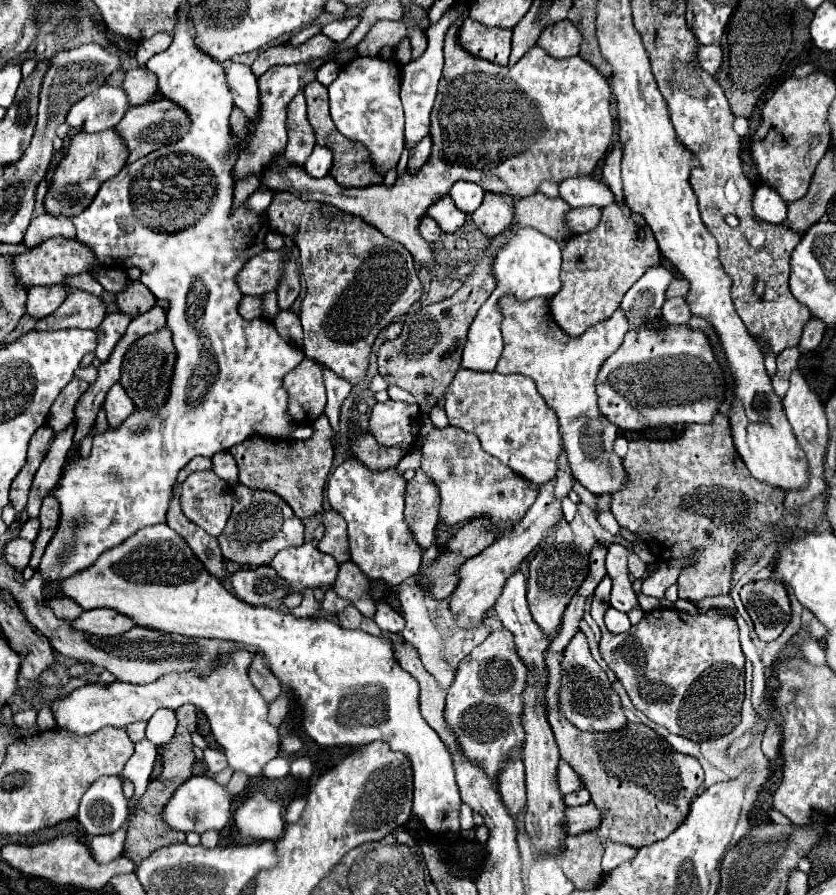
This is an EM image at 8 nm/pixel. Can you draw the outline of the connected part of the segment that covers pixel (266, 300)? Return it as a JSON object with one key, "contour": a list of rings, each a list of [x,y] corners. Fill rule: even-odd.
{"contour":[[[276,292],[262,294],[262,296],[260,296],[260,300],[262,300],[262,304],[264,304],[264,318],[272,322],[272,320],[276,318],[276,314],[280,312],[280,308],[278,308],[278,302],[276,302]]]}

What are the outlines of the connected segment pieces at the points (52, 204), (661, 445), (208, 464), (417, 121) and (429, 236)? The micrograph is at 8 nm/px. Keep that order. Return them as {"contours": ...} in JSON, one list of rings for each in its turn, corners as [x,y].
{"contours":[[[[78,132],[72,140],[68,150],[64,152],[44,198],[44,208],[48,214],[52,216],[78,216],[80,212],[84,212],[98,188],[112,176],[116,176],[122,166],[126,164],[128,158],[128,148],[124,148],[124,144],[120,144],[120,136],[116,136],[116,132],[96,132],[96,134],[88,134],[88,132]]],[[[716,414],[712,424],[688,424],[684,428],[684,432],[678,436],[678,438],[672,438],[672,440],[648,440],[638,439],[630,441],[630,450],[628,454],[624,456],[622,460],[624,464],[624,470],[628,474],[628,482],[622,490],[618,492],[612,492],[610,498],[610,510],[614,514],[614,518],[618,520],[618,524],[622,528],[630,528],[630,531],[640,536],[640,540],[650,546],[652,554],[656,556],[656,560],[670,560],[674,556],[694,556],[694,562],[682,570],[676,586],[678,586],[678,596],[684,598],[684,600],[690,600],[694,604],[698,604],[700,600],[704,598],[712,598],[712,596],[722,596],[722,594],[728,594],[728,588],[730,588],[730,578],[732,578],[732,562],[736,558],[736,554],[740,550],[746,550],[746,548],[752,548],[752,544],[758,540],[758,534],[762,532],[764,526],[772,526],[778,522],[778,518],[782,518],[782,500],[784,500],[784,490],[782,488],[776,488],[776,486],[770,486],[770,484],[764,484],[764,482],[758,482],[756,478],[752,478],[752,474],[748,472],[746,464],[742,462],[742,458],[738,456],[734,444],[732,444],[732,436],[730,436],[730,424],[728,424],[728,418],[724,414]]],[[[198,456],[198,458],[192,458],[190,460],[190,464],[186,464],[186,468],[180,472],[180,476],[190,476],[192,472],[198,472],[198,470],[212,470],[212,460],[210,458],[202,458],[202,456]]],[[[452,4],[444,16],[428,28],[428,48],[426,52],[418,58],[418,60],[412,60],[408,62],[404,68],[402,68],[402,92],[400,92],[400,98],[402,98],[402,104],[404,104],[404,114],[406,114],[406,146],[412,148],[414,144],[418,144],[428,132],[430,132],[430,110],[432,110],[432,104],[434,104],[434,98],[436,98],[436,88],[438,88],[438,82],[440,82],[440,76],[442,76],[442,64],[444,64],[444,38],[448,34],[448,30],[462,18],[466,6],[464,4]]],[[[424,216],[422,222],[420,222],[420,234],[422,234],[428,242],[436,242],[436,240],[440,238],[442,230],[440,230],[440,226],[438,226],[430,216]]]]}

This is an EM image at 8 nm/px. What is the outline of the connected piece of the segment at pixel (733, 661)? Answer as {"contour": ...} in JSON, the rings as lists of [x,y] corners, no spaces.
{"contour":[[[604,576],[594,590],[592,618],[602,630],[600,654],[622,682],[632,704],[656,724],[666,726],[672,734],[694,742],[732,732],[740,722],[746,662],[738,640],[736,620],[722,616],[716,610],[692,616],[680,610],[656,608],[646,612],[642,622],[628,632],[612,634],[604,626],[611,590],[612,580],[610,576]]]}

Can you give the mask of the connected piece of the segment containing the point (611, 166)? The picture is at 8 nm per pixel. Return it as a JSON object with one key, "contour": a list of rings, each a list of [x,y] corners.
{"contour":[[[616,142],[614,148],[610,150],[602,174],[604,174],[604,182],[612,188],[614,196],[618,202],[624,202],[624,192],[622,192],[622,176],[620,176],[620,160],[622,160],[622,142]]]}

